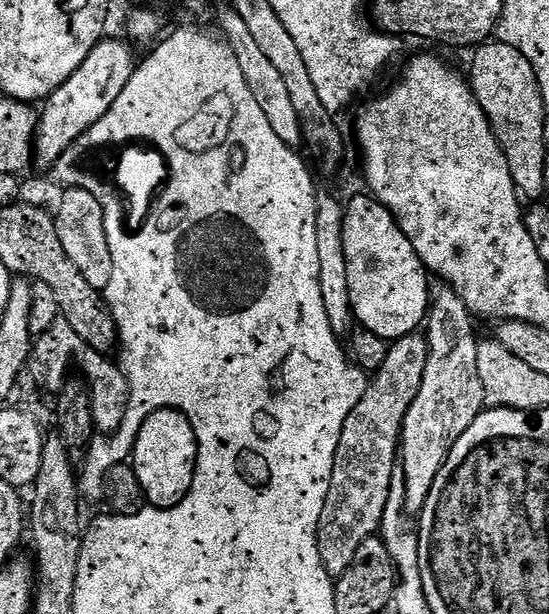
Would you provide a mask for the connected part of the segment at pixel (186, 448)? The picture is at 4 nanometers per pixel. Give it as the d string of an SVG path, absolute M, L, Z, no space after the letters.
M174 408L156 410L140 426L134 443L132 466L140 486L144 486L146 503L151 508L175 508L192 490L198 461L198 439L192 422Z

